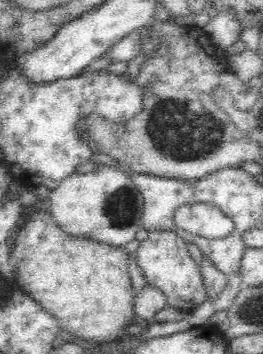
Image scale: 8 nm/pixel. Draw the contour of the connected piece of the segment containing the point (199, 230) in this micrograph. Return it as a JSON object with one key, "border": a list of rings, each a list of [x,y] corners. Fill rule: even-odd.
{"border":[[[205,202],[179,206],[175,210],[175,224],[201,238],[225,238],[235,230],[235,224],[217,206]]]}

